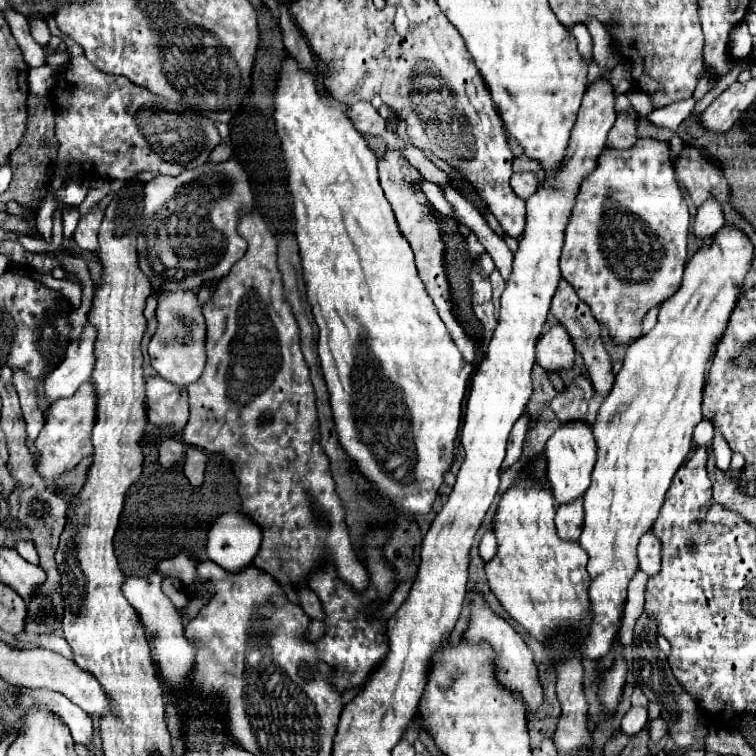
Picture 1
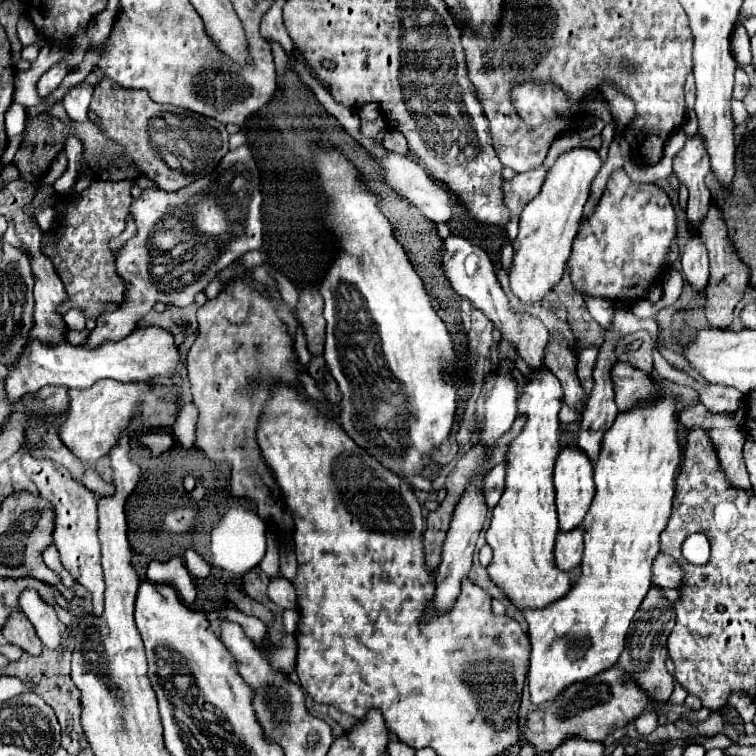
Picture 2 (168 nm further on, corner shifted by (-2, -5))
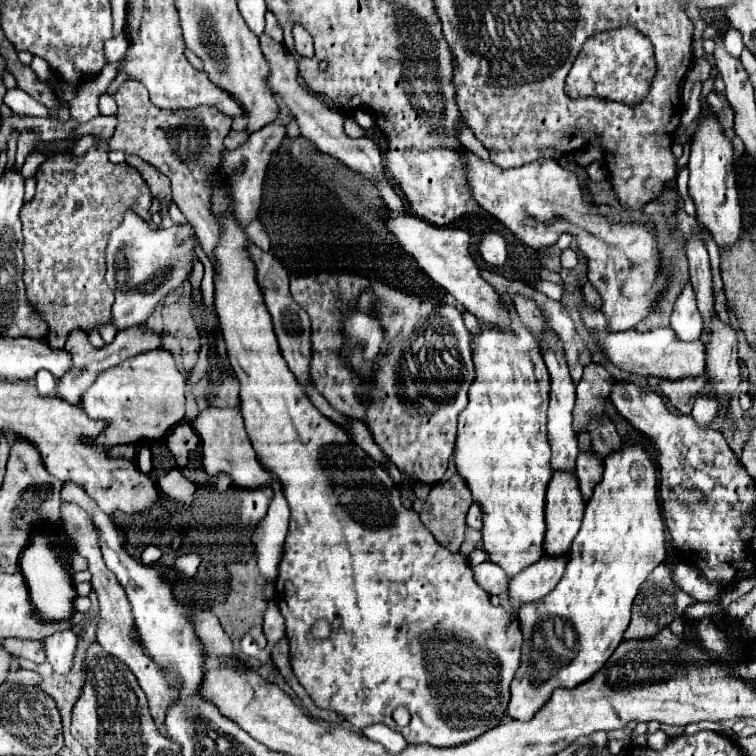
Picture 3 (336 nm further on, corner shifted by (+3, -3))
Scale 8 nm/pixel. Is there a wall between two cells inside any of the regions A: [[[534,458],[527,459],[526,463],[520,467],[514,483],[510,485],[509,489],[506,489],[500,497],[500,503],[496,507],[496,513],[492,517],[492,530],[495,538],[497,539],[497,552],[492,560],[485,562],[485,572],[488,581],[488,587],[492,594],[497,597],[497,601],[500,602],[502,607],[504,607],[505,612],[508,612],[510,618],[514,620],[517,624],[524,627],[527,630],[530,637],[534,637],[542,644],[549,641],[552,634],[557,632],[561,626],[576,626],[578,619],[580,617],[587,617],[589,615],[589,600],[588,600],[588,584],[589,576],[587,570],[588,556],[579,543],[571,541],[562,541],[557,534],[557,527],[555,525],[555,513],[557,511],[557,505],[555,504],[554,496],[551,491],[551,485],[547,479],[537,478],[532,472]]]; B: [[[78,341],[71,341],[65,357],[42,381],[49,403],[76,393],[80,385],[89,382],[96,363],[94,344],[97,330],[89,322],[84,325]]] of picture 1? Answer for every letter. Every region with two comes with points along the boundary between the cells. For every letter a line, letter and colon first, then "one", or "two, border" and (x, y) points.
A: one
B: one

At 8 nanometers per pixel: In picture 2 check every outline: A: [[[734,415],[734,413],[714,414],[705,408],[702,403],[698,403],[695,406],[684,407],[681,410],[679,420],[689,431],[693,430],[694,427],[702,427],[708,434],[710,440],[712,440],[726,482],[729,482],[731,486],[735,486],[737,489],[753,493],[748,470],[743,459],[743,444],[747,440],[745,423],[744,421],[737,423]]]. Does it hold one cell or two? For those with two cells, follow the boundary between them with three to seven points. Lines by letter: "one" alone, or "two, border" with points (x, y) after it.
A: one

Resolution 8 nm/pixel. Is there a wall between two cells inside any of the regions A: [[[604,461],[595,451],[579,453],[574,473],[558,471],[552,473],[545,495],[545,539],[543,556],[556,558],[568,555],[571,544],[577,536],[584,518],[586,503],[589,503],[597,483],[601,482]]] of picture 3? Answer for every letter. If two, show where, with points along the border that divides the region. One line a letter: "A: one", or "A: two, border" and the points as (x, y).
A: two, border (574, 473), (581, 496), (586, 502)

